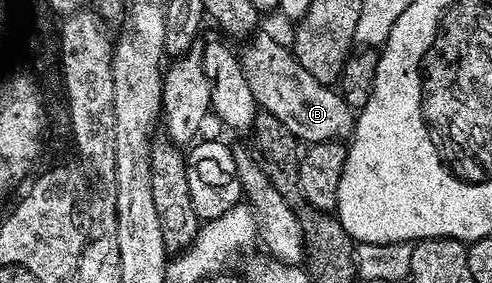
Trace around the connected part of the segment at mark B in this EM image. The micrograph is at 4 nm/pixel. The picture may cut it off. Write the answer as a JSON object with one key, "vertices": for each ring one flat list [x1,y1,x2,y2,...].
{"vertices":[[259,32,253,38,255,41,240,53,242,70,248,79,248,87,252,87,252,95,258,101,259,106,265,112,276,115,276,119,280,119,280,123,284,123,284,127,288,127,288,131,292,131,292,135,297,137,299,142,315,145,321,141,342,141,349,138,354,132,356,117,353,112,348,111,347,103,341,92,337,88,312,79,312,75,308,75,308,71,300,67,300,63,287,46,285,49,276,38,261,33]]}

